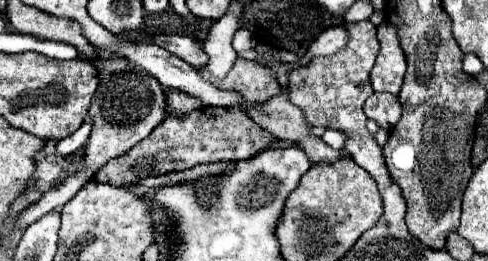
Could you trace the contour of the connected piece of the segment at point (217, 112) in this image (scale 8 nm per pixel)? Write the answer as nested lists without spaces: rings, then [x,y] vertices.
[[[208,106],[202,110],[194,110],[184,118],[168,116],[162,124],[164,128],[158,126],[146,140],[138,142],[126,154],[110,160],[102,170],[98,170],[98,174],[94,174],[94,178],[114,186],[130,186],[132,182],[144,176],[158,176],[158,174],[188,170],[198,164],[220,162],[220,160],[252,158],[268,150],[270,144],[278,140],[278,138],[272,138],[270,132],[258,128],[258,124],[254,124],[246,116],[246,112],[238,112],[236,108]]]

